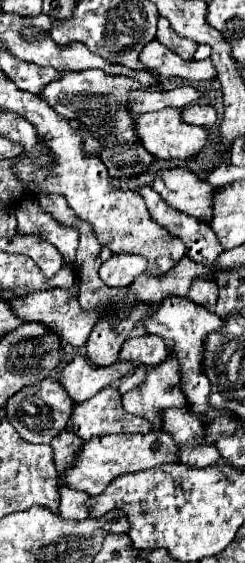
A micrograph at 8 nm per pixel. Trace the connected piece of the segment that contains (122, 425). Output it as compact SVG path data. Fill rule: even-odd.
M105 387L95 397L73 407L71 413L73 431L81 439L111 433L149 433L151 423L125 413L121 407L121 393L117 389Z

